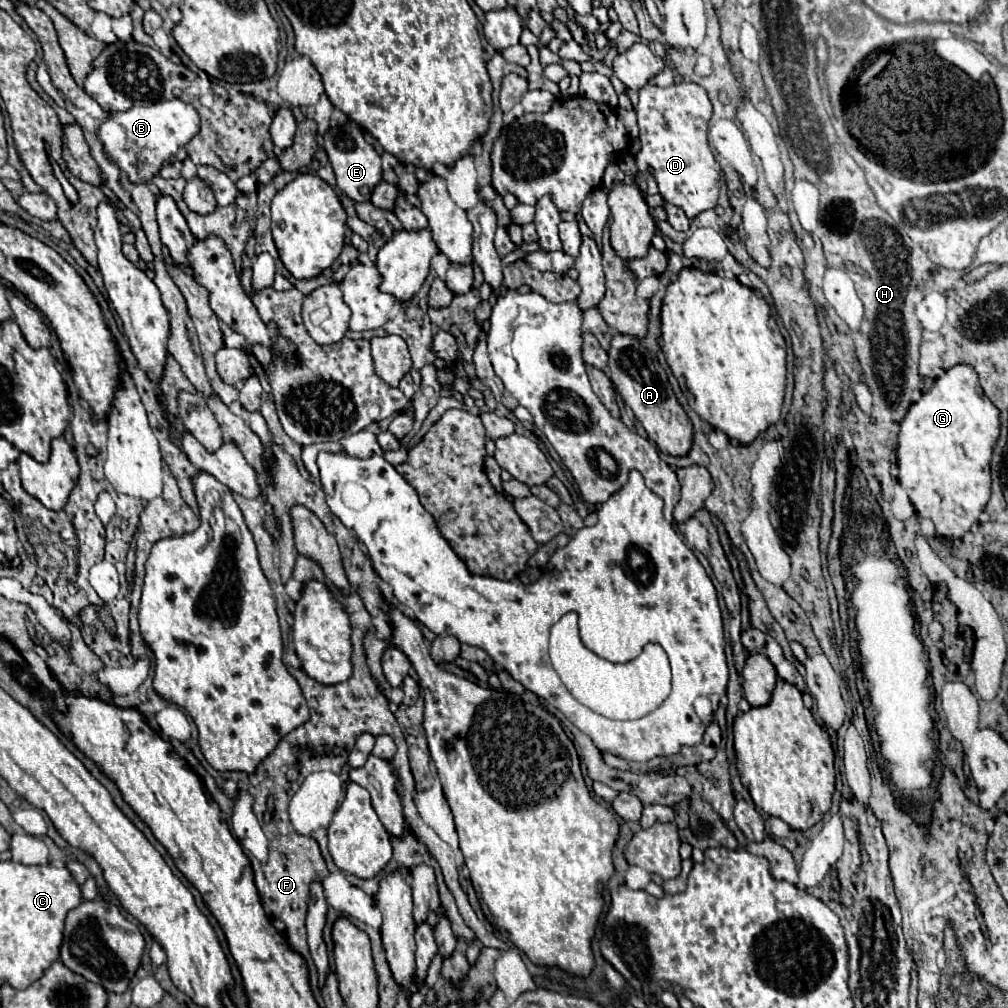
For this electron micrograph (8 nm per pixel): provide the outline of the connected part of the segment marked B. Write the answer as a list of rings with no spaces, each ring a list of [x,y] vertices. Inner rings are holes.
[[[170,99],[144,107],[130,107],[128,111],[114,111],[106,121],[100,123],[98,141],[104,147],[106,157],[126,173],[130,183],[148,183],[152,181],[162,163],[176,155],[192,137],[200,131],[200,115],[194,105],[182,99]]]

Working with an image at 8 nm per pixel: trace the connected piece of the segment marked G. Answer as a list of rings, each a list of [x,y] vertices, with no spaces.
[[[956,365],[948,369],[940,379],[934,381],[932,389],[926,391],[922,399],[908,409],[898,433],[898,483],[908,493],[916,515],[934,523],[938,537],[946,541],[962,539],[962,535],[978,523],[978,515],[984,511],[990,499],[990,459],[998,435],[998,411],[980,391],[976,373],[968,365]]]

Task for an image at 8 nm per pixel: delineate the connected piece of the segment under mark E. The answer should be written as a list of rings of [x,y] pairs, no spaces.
[[[346,123],[330,127],[322,137],[324,137],[324,149],[328,153],[330,165],[336,175],[338,189],[352,201],[368,201],[374,187],[382,181],[382,165],[380,165],[380,155],[374,151],[372,145],[366,143],[362,129],[354,123]]]

